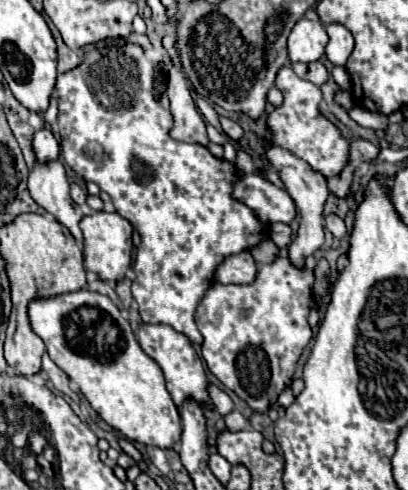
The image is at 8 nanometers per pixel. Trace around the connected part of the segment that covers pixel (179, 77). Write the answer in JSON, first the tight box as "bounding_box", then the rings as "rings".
{"bounding_box":[164,36,208,144],"rings":[[[166,36],[164,38],[164,48],[170,52],[172,67],[168,70],[168,83],[166,88],[166,95],[170,98],[170,112],[172,112],[172,120],[174,126],[170,130],[170,136],[174,140],[180,142],[190,142],[190,144],[208,144],[208,136],[206,136],[206,126],[204,126],[204,118],[198,112],[184,72],[182,68],[175,65],[178,60],[178,52],[176,52],[176,36]]]}

